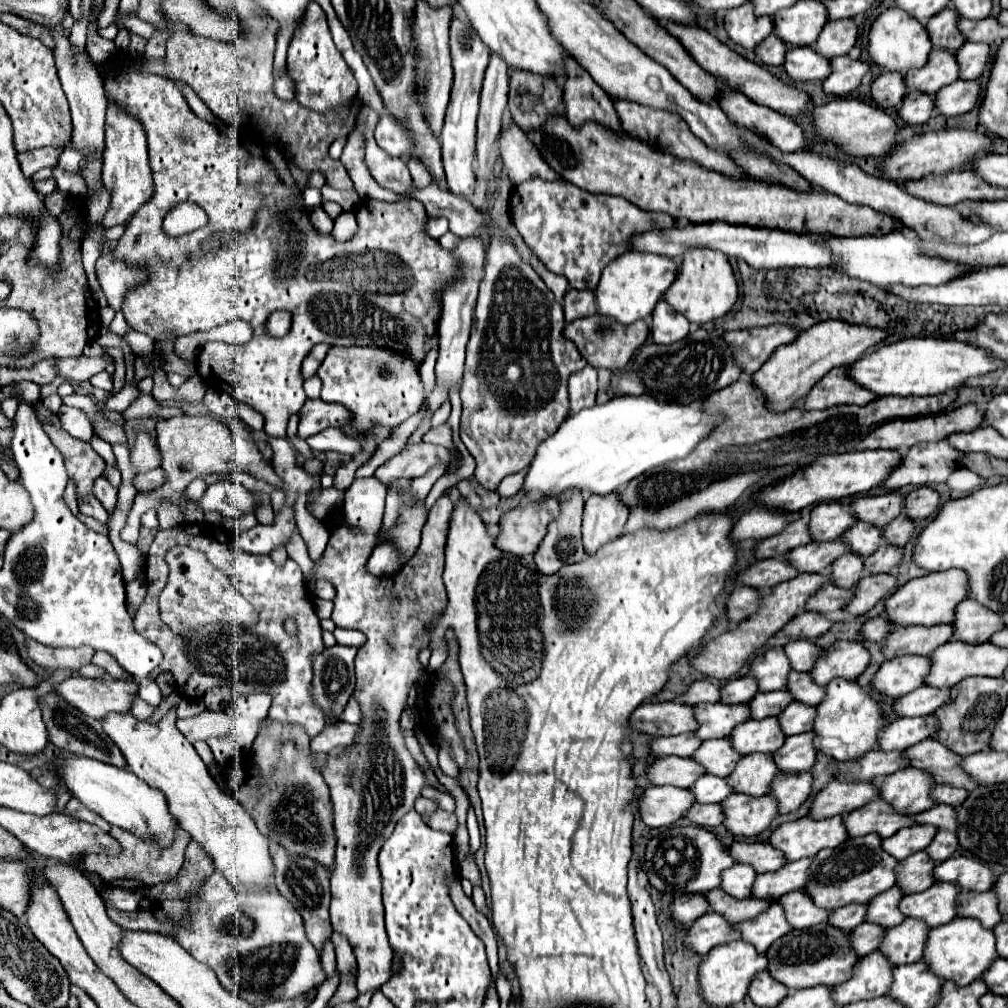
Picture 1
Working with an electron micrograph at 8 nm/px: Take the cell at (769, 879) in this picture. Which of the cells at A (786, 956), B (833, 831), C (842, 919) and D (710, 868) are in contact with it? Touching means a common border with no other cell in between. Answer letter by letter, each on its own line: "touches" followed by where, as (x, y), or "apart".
A: apart
B: touches (800, 859)
C: apart
D: apart

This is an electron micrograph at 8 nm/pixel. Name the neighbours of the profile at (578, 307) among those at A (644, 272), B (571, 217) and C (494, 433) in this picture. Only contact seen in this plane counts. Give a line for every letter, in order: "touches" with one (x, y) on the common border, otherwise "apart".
A: touches (595, 302)
B: touches (581, 289)
C: touches (563, 313)

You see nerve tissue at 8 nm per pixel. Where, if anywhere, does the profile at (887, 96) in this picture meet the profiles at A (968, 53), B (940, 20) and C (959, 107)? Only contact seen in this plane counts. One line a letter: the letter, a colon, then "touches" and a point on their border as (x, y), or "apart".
A: apart
B: apart
C: apart

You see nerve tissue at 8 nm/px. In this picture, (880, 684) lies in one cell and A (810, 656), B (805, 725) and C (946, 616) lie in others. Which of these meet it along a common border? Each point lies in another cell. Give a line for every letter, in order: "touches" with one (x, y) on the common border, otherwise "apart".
A: apart
B: apart
C: apart

